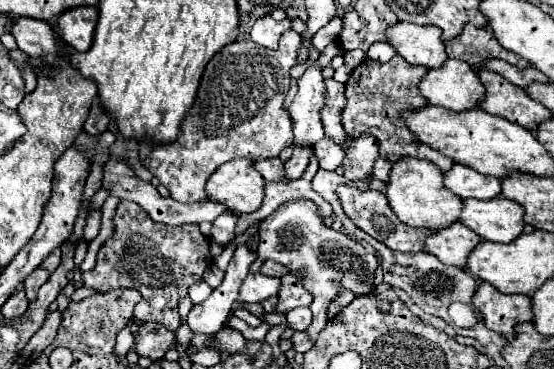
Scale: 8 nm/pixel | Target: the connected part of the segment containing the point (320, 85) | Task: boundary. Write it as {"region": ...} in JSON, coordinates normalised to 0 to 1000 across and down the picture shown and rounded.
{"region":[[[569,165],[554,171],[554,192],[536,220],[536,257],[522,290],[529,328],[532,393],[565,393],[583,377],[579,295],[587,285],[587,214],[579,203],[583,182]]]}

